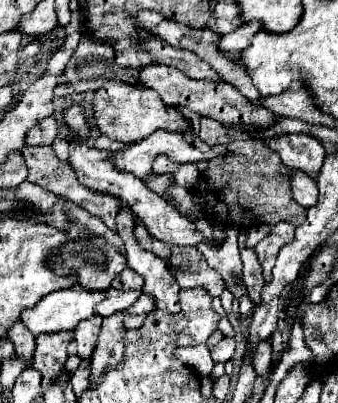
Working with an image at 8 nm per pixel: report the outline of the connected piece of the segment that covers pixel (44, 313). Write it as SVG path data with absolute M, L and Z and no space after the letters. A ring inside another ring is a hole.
M81 287L53 291L33 309L21 311L21 323L37 337L61 331L75 331L81 319L89 319L95 305L105 297L103 291L85 291Z

